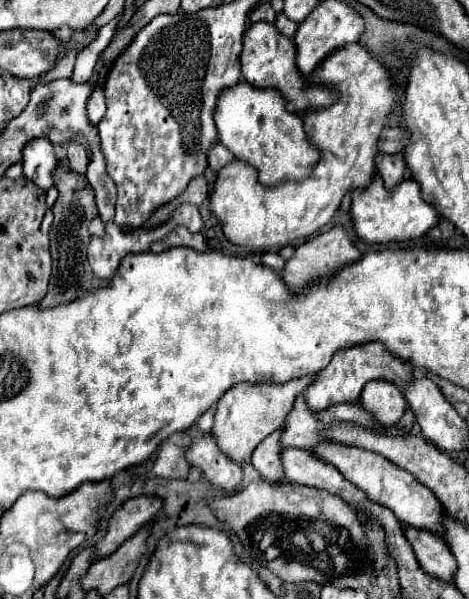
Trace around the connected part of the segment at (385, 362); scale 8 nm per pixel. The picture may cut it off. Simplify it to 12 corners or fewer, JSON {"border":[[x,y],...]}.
{"border":[[372,341],[340,349],[306,387],[310,409],[356,403],[384,379],[412,383],[410,363]]}

